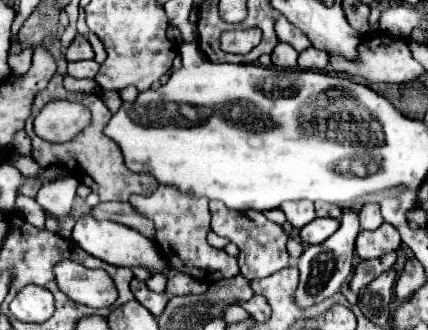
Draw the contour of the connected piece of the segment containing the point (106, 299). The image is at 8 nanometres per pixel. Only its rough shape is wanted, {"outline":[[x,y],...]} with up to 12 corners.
{"outline":[[62,260],[58,288],[78,304],[112,306],[118,298],[104,270]]}

